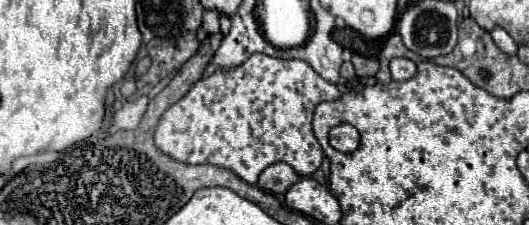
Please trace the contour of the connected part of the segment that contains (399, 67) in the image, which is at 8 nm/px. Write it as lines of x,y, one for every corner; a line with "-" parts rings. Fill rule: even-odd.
392,59
390,73
394,81
406,81
416,73
416,63
410,59

